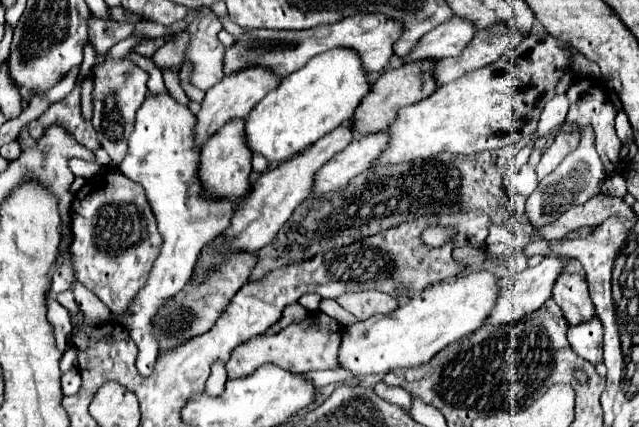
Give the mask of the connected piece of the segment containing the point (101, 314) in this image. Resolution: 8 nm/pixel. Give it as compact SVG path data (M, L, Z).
M75 282L71 289L79 309L84 313L84 323L91 326L105 324L111 319L109 308L79 282Z

